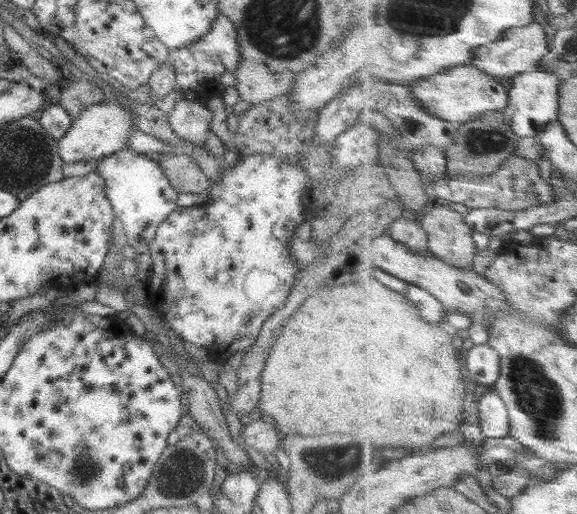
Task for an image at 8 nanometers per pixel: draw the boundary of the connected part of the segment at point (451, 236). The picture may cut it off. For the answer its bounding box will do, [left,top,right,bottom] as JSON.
[422,205,478,268]

